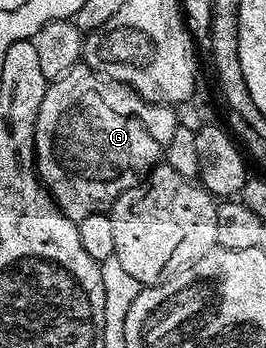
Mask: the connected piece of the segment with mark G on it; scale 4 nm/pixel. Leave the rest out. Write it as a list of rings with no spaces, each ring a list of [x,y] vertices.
[[[79,63],[73,66],[69,73],[62,75],[61,78],[49,84],[46,95],[42,99],[42,107],[38,107],[38,123],[36,124],[36,174],[40,176],[40,184],[52,194],[52,198],[55,199],[57,207],[72,221],[77,223],[82,219],[86,219],[86,215],[94,215],[95,213],[103,213],[111,210],[112,204],[127,189],[143,181],[155,165],[161,164],[165,160],[168,144],[171,143],[171,139],[173,139],[178,126],[176,112],[177,110],[173,106],[157,105],[155,101],[147,101],[145,97],[139,97],[129,85],[123,85],[121,81],[113,81],[111,77],[96,72],[89,65]]]

